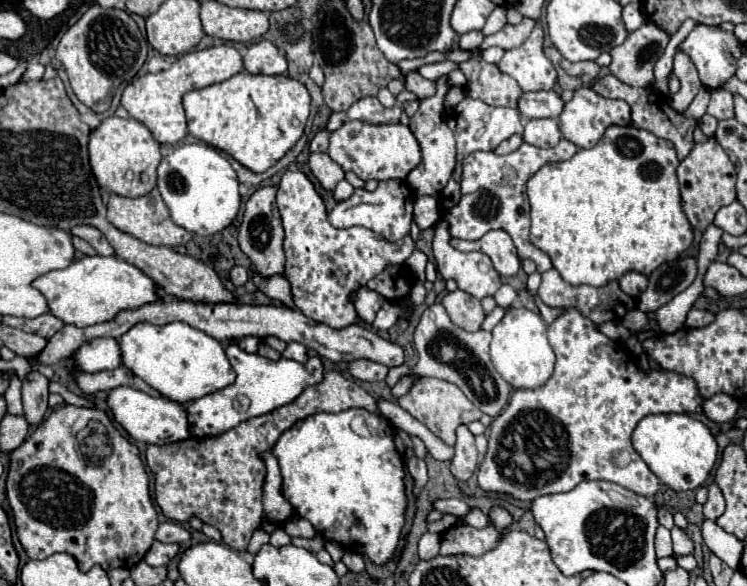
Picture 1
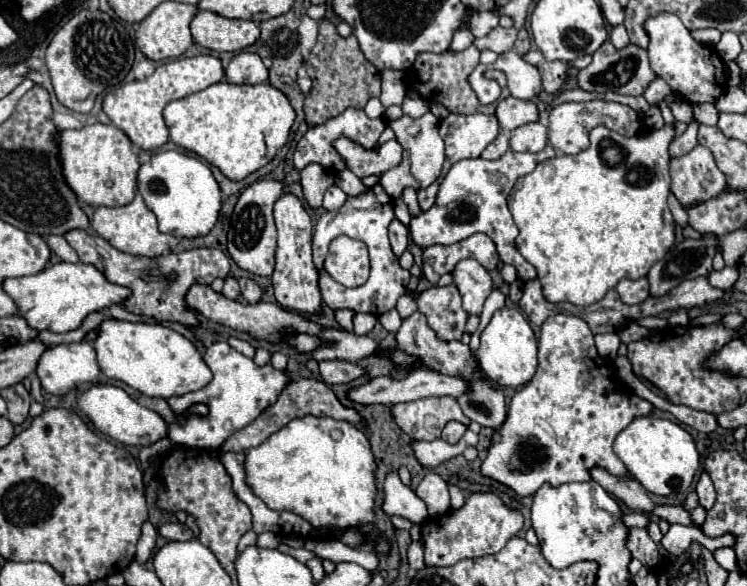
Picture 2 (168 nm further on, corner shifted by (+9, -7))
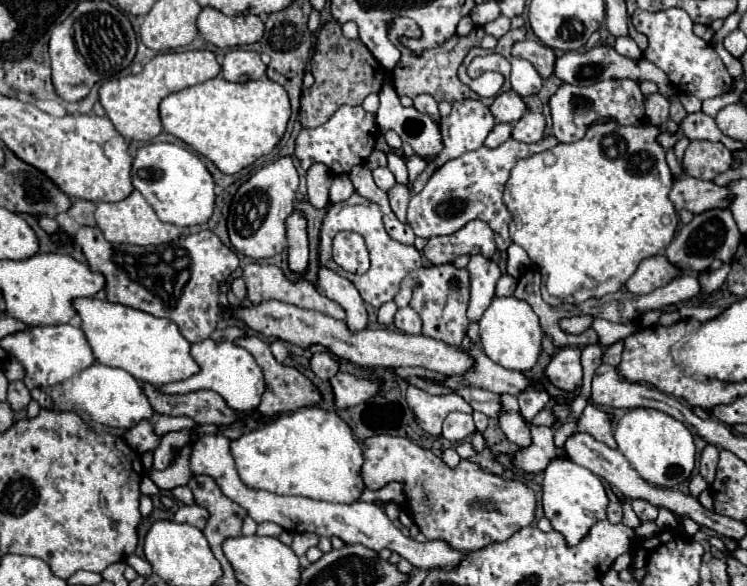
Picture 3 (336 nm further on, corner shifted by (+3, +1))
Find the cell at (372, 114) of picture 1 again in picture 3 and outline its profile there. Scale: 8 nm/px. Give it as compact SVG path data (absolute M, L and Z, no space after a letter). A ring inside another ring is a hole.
M341 106L325 124L309 130L303 128L295 142L295 156L301 162L301 168L309 170L311 164L321 162L329 166L335 174L347 174L353 166L363 164L373 152L379 138L379 126L375 114L363 110L363 106Z

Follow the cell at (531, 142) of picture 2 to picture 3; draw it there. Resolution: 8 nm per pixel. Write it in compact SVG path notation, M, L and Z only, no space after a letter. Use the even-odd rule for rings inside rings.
M527 112L513 126L513 138L527 144L539 142L543 138L543 132L545 132L545 118L543 114L537 114L537 112Z

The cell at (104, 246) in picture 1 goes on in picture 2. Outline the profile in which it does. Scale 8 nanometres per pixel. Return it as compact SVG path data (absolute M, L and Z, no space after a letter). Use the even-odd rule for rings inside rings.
M69 230L65 234L65 240L73 246L83 264L97 266L97 270L101 270L109 282L127 286L133 292L123 302L127 312L149 316L157 322L179 322L189 328L197 328L199 326L197 312L185 304L187 290L193 284L209 286L215 278L225 278L229 274L229 258L217 248L193 248L179 254L171 252L167 256L141 258L115 250L101 236L87 230Z

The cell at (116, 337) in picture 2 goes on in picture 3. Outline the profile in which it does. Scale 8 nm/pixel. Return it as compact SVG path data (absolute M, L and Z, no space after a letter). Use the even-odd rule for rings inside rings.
M77 298L73 306L81 316L81 330L97 362L127 370L137 382L149 382L153 386L185 380L201 370L191 356L191 344L183 338L175 322L97 298Z

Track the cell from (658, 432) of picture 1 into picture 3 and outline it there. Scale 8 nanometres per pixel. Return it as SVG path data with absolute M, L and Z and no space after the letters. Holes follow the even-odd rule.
M635 408L617 422L615 440L623 456L649 484L671 488L691 478L695 468L693 434L673 416L651 408Z

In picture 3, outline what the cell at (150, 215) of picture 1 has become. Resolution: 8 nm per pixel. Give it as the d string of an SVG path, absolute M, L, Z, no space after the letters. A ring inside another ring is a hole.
M133 190L125 200L121 202L101 202L97 204L95 210L95 220L97 220L97 228L103 232L103 236L109 242L117 242L117 244L137 244L137 246L151 246L151 244L163 244L163 242L171 242L177 240L181 230L175 224L165 224L157 218L155 210L149 206L149 202L141 196L141 192Z

